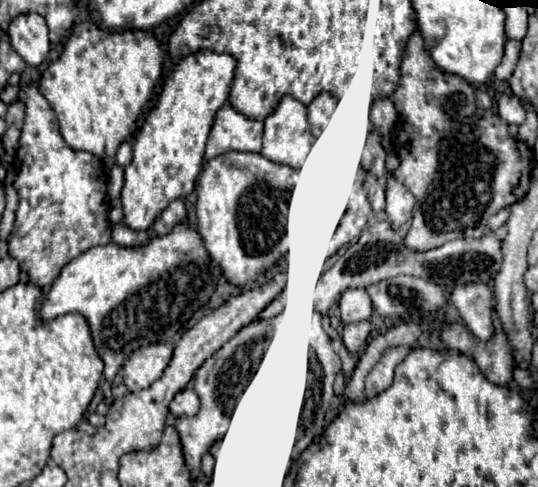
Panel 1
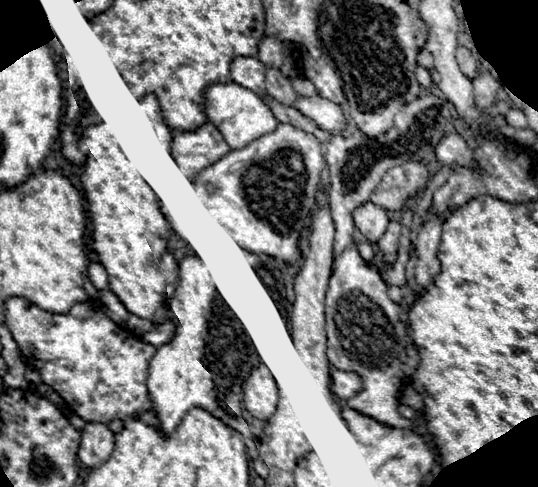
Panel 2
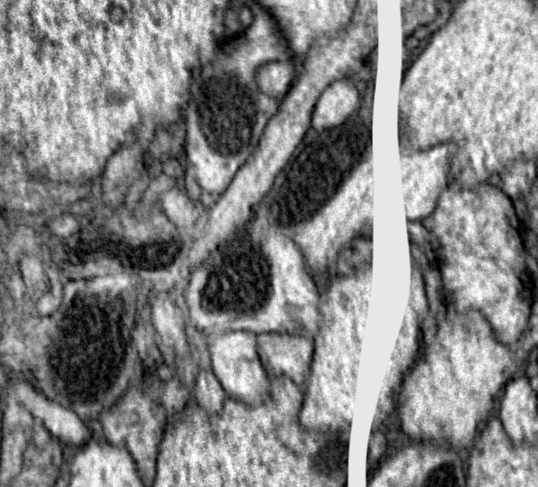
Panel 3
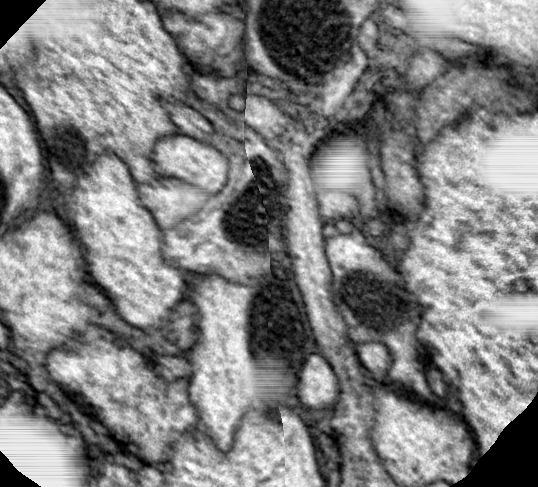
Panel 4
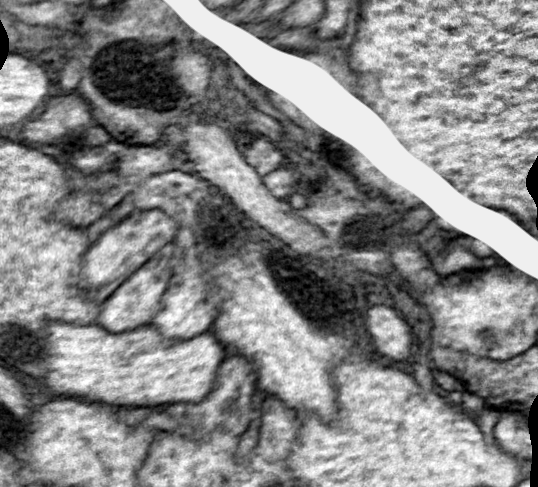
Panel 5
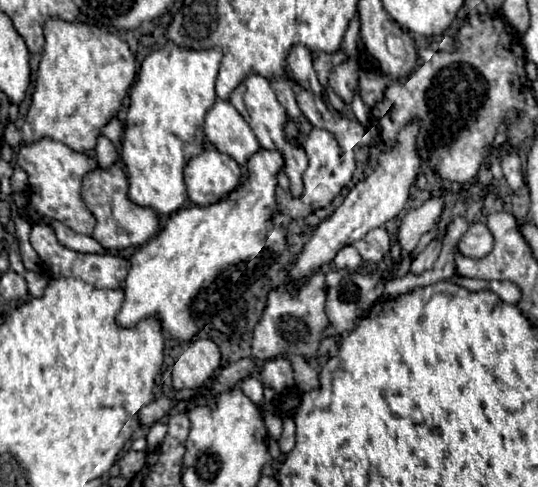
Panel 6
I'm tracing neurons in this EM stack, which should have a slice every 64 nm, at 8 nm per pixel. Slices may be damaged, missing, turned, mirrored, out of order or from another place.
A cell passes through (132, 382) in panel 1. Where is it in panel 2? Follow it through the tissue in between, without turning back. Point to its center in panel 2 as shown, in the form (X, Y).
(260, 390)

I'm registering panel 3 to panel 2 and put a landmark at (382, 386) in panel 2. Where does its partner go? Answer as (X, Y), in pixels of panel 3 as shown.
(246, 52)

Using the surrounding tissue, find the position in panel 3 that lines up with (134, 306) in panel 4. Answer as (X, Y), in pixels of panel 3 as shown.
(412, 309)

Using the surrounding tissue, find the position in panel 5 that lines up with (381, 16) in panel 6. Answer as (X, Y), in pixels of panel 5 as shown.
(26, 122)

